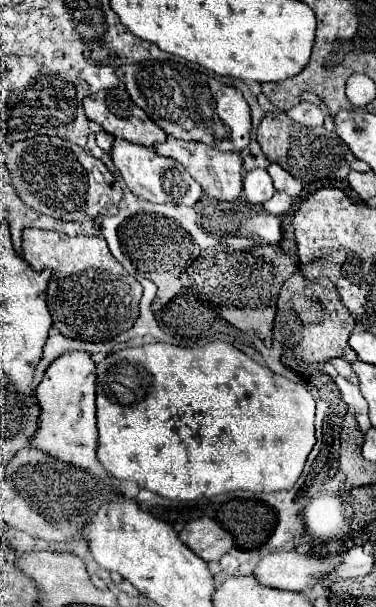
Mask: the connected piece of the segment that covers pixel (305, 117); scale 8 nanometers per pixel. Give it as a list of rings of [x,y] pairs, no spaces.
[[[300,103],[288,111],[288,115],[306,127],[322,127],[324,125],[324,113],[314,103]]]

